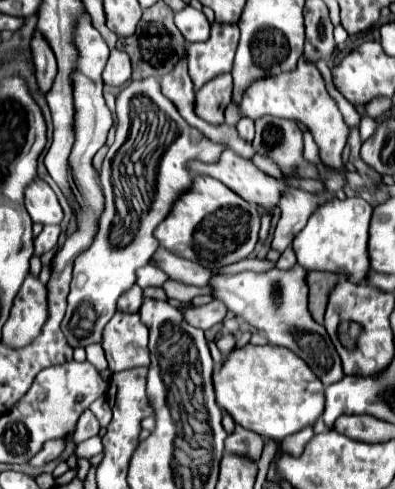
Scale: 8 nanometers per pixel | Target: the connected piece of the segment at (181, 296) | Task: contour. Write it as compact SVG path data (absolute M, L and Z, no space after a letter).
M169 279L165 285L163 285L167 297L173 297L173 299L179 299L179 301L191 301L193 297L197 295L205 295L209 293L209 287L193 287L193 285L185 285L185 283L179 283L179 281L173 281Z

